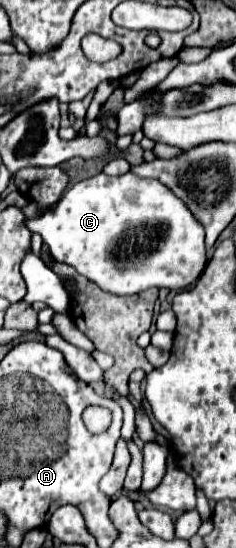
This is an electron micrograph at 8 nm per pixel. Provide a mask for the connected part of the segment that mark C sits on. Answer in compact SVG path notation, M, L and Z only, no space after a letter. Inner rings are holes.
M100 172L94 178L86 178L74 184L52 210L44 212L44 216L40 218L36 216L28 220L26 224L28 230L42 236L58 262L72 266L78 274L86 276L102 290L108 290L112 294L138 294L148 288L184 290L196 282L206 266L204 228L200 228L200 222L192 218L192 212L184 206L184 202L180 202L180 198L176 198L172 190L168 190L162 182L154 178L138 178L132 172L124 176L106 176L104 172ZM124 240L126 256L118 254L114 260L112 256L114 252L120 252L120 248L124 248Z

